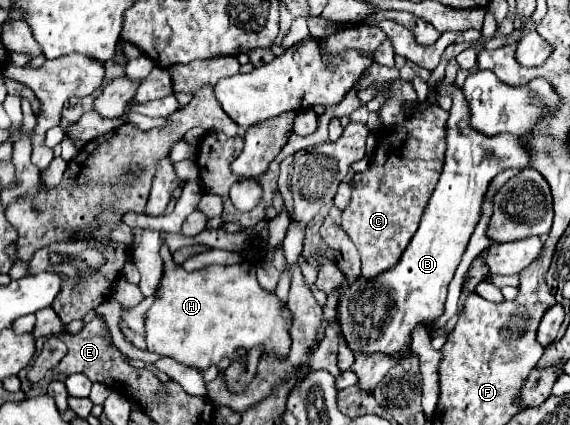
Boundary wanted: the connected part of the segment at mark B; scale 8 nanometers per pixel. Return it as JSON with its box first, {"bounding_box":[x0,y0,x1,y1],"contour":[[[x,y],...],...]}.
{"bounding_box":[336,83,528,357],"contour":[[[440,83],[438,95],[450,95],[454,101],[448,119],[448,149],[440,181],[426,205],[420,227],[404,249],[400,261],[390,267],[390,271],[384,271],[374,279],[358,277],[344,289],[338,301],[336,319],[340,333],[354,355],[380,353],[402,357],[410,351],[412,331],[418,325],[430,327],[434,319],[444,313],[448,285],[462,259],[468,239],[480,221],[482,199],[488,191],[490,181],[504,169],[528,167],[528,151],[518,137],[486,137],[470,129],[470,111],[460,87]]]}

